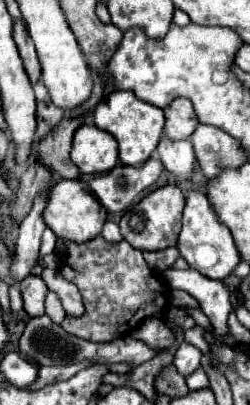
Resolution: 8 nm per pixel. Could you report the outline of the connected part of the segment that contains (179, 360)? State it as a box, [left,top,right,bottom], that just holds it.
[174,343,202,375]

